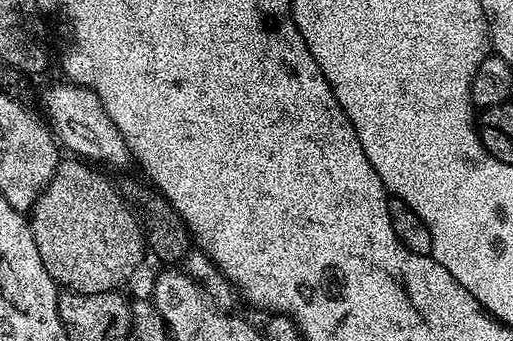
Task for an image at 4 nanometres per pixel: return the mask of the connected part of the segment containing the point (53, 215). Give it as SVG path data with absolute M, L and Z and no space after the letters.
M77 157L69 158L73 159L62 158L58 162L49 183L42 188L31 208L29 228L33 230L35 249L39 249L43 269L47 269L58 288L76 291L78 295L117 291L140 265L141 254L146 254L141 225L112 182L108 183L99 172L92 171L88 162Z

